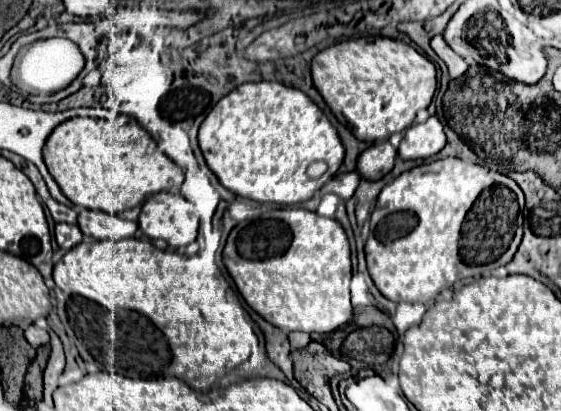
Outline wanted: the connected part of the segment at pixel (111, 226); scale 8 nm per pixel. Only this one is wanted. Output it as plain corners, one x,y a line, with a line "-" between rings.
92,209
78,211
78,227
86,237
110,239
110,241
134,237
134,233
138,231
136,221
128,221
118,215
110,215
106,211
92,211

